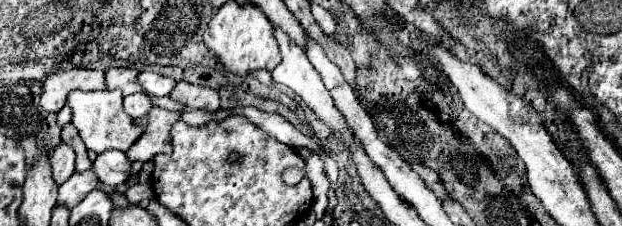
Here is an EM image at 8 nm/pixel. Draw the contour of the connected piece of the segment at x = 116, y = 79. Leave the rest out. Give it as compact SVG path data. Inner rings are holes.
M109 69L107 71L107 89L121 89L123 95L131 95L141 91L141 85L137 83L139 71L135 69Z

